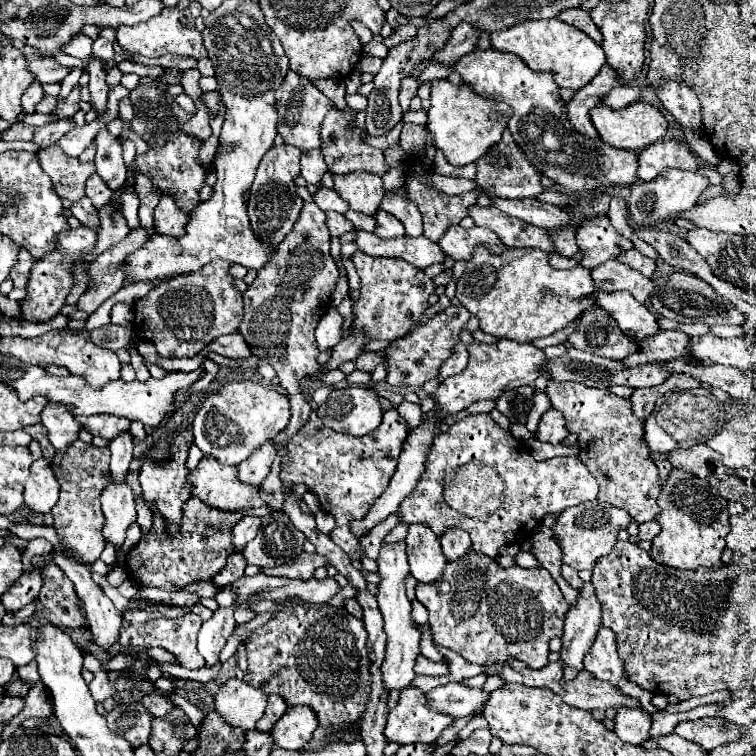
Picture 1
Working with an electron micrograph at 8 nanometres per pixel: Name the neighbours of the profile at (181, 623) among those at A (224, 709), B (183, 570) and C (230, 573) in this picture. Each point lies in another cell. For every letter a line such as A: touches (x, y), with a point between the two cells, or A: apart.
A: apart
B: apart
C: apart

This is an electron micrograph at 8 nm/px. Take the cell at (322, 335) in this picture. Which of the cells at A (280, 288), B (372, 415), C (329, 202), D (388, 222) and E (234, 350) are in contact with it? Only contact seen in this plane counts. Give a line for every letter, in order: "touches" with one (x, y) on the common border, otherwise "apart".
A: touches (315, 328)
B: apart
C: apart
D: apart
E: apart

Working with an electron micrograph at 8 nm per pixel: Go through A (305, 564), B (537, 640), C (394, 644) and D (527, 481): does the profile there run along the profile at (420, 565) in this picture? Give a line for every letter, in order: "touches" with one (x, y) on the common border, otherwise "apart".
A: apart
B: touches (437, 579)
C: touches (406, 556)
D: touches (429, 526)

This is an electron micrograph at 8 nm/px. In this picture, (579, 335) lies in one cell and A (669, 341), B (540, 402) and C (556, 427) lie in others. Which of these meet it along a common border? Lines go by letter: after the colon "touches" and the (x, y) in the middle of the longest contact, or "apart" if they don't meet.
A: touches (632, 352)
B: apart
C: apart

